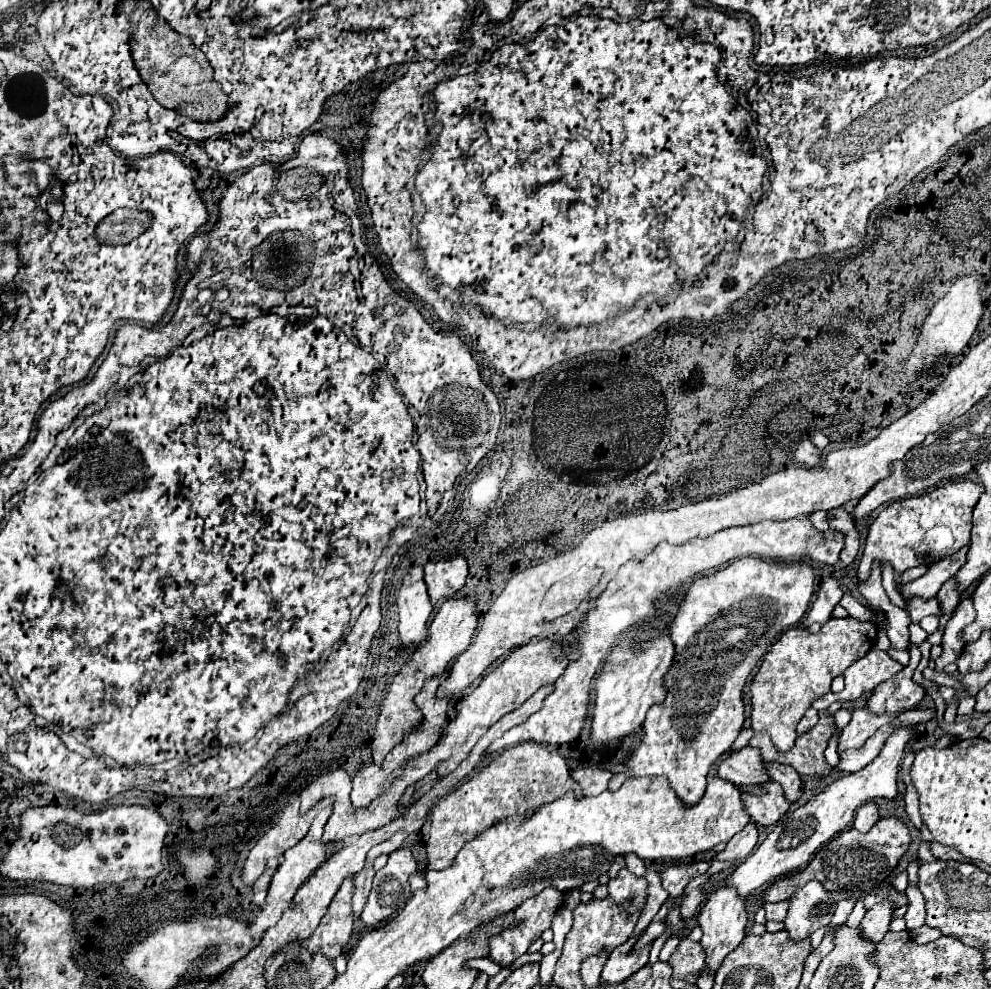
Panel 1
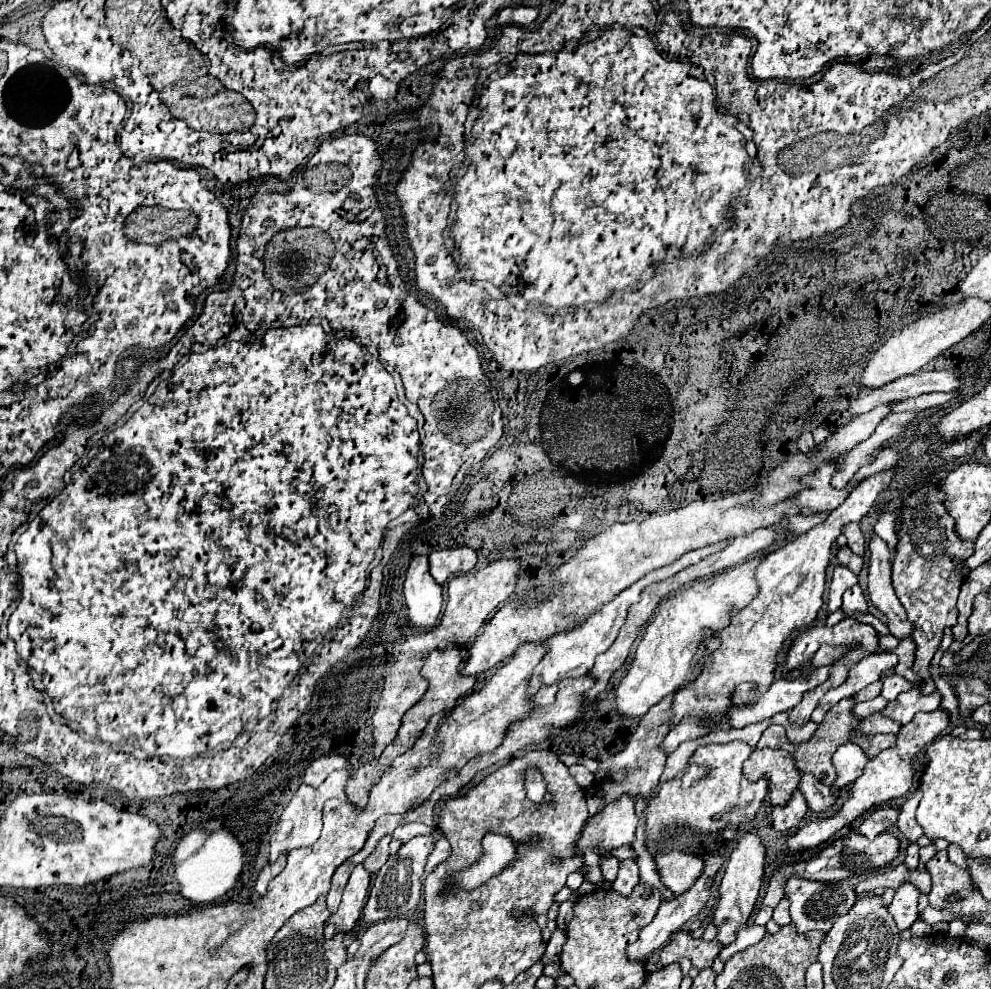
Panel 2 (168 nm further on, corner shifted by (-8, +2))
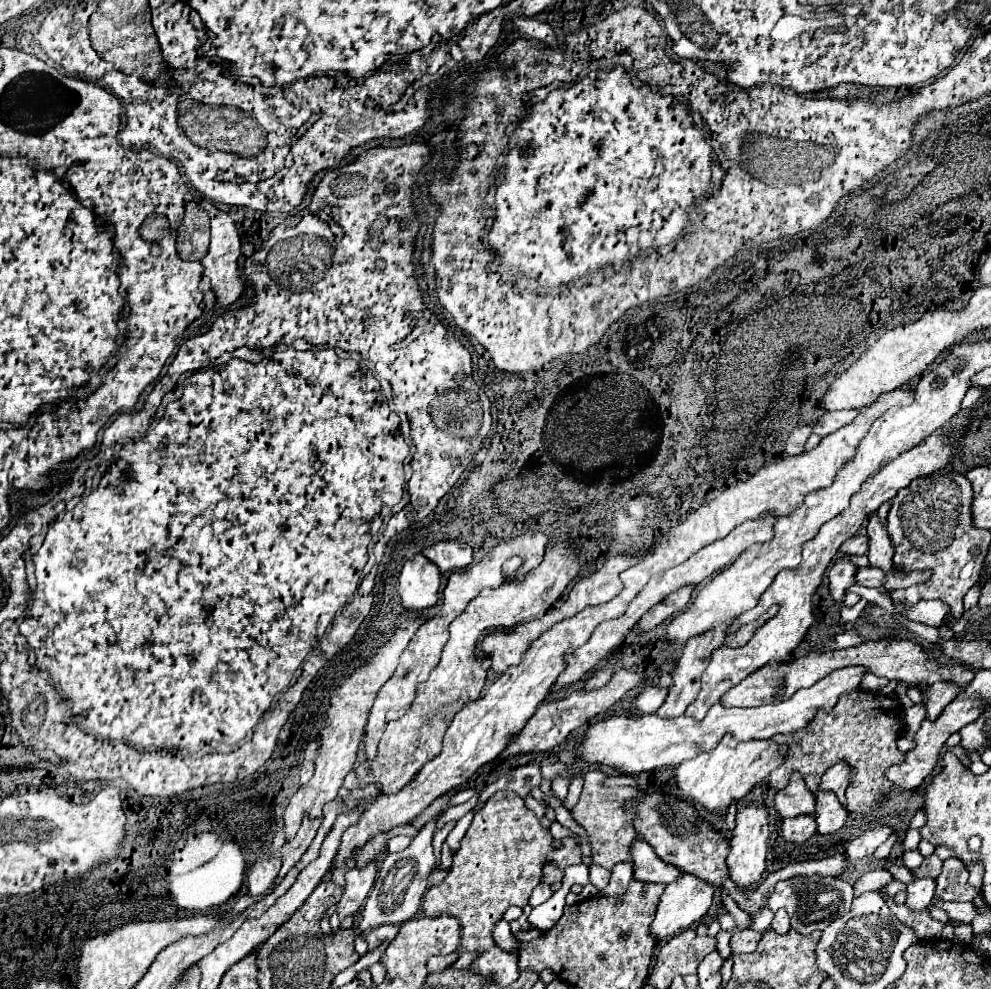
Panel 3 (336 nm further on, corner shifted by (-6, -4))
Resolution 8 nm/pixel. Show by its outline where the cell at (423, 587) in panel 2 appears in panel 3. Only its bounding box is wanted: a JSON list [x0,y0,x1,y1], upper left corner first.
[397,553,439,611]

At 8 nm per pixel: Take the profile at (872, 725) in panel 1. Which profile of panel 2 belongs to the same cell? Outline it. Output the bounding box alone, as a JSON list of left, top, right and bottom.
[879,687,941,725]

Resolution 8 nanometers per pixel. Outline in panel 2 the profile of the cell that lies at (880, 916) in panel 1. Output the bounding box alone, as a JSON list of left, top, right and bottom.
[887,883,919,931]

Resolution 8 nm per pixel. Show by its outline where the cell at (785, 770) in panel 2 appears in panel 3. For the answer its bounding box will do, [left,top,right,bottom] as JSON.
[775,773,815,817]

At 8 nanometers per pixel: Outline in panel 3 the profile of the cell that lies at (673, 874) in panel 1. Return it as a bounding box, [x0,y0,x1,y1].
[631,839,681,883]

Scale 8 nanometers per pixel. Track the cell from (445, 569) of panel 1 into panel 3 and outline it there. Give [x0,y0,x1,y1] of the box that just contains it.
[423,541,471,573]

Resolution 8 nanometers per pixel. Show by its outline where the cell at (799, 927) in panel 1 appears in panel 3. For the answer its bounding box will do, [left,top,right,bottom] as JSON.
[767,877,853,935]

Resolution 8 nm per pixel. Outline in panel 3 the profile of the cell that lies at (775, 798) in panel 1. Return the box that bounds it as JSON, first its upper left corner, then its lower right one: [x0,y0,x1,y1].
[783,815,817,843]

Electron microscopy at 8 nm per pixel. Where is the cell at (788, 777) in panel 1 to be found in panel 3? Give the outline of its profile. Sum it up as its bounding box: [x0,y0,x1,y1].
[817,793,847,835]

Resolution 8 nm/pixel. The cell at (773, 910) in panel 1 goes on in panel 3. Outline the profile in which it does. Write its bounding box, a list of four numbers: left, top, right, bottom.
[771,909,789,935]

